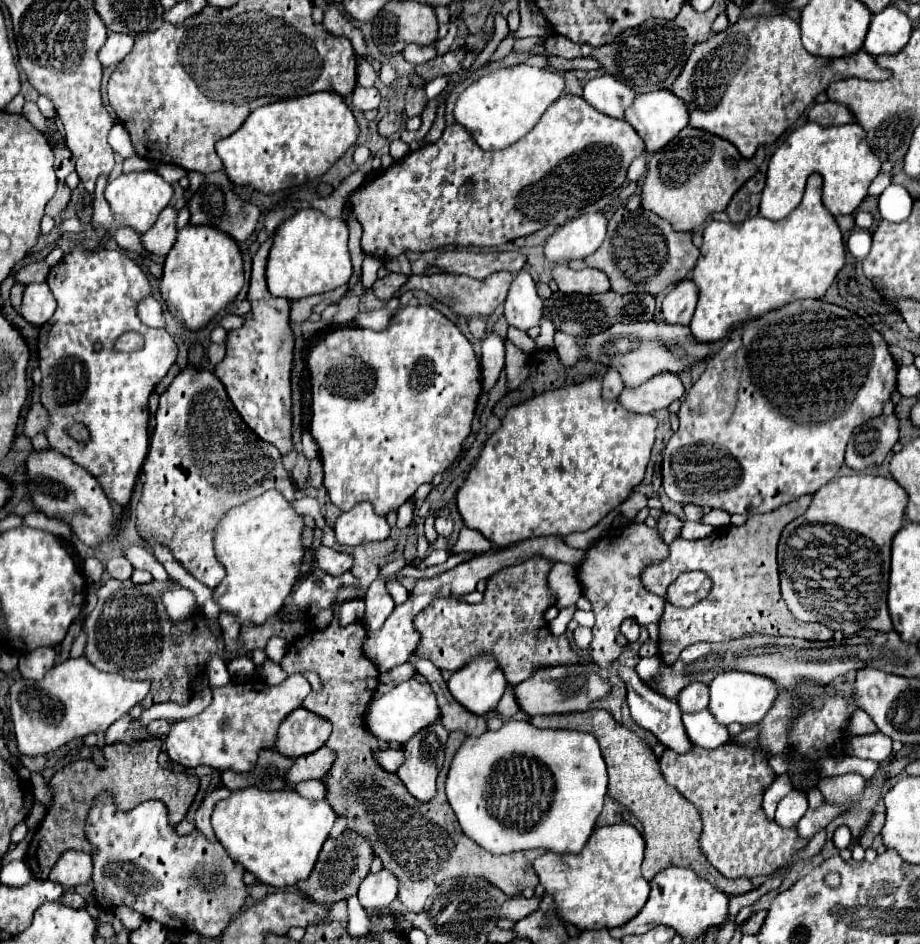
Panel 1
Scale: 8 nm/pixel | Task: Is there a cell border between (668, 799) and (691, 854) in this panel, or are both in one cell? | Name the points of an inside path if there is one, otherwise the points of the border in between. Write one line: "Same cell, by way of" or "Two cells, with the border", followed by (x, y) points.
Same cell, by way of (684, 825)

